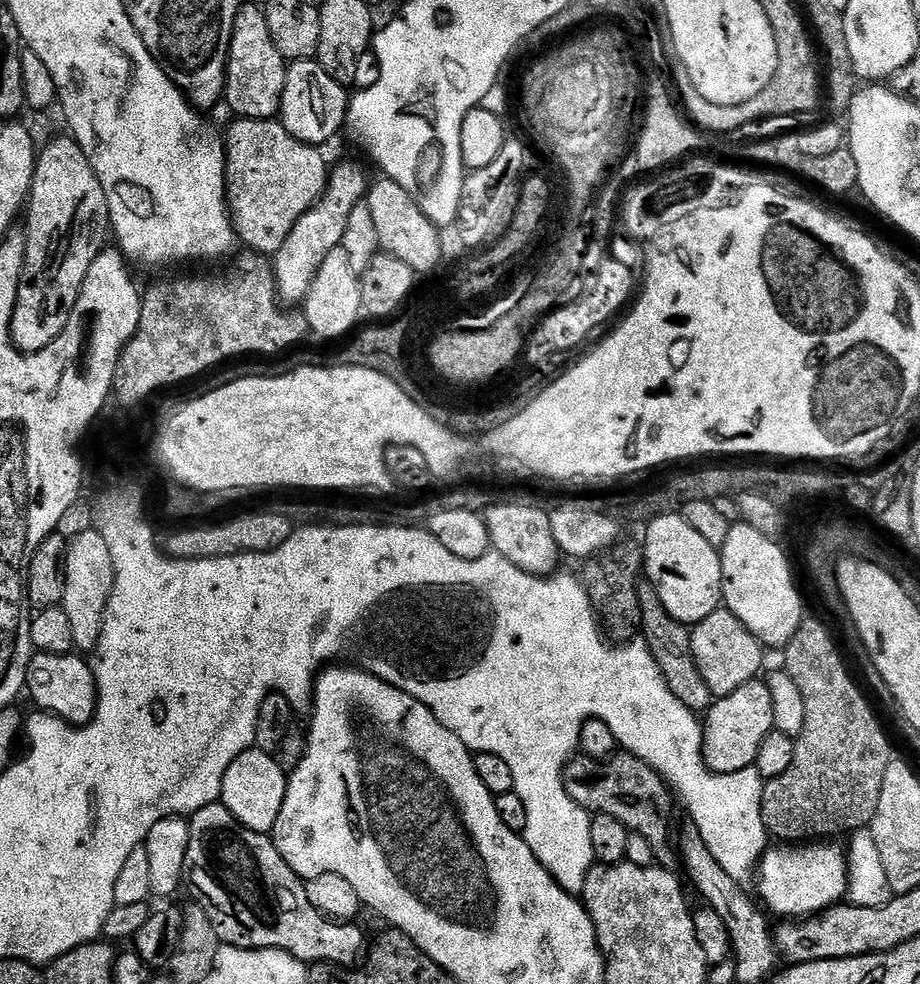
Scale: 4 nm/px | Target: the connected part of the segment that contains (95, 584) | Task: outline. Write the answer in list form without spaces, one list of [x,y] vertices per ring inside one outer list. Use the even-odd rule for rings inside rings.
[[[98,530],[80,532],[71,537],[66,554],[66,594],[63,607],[74,633],[76,648],[81,653],[95,653],[98,638],[102,638],[102,622],[110,594],[114,590],[114,562],[110,558],[110,546]]]

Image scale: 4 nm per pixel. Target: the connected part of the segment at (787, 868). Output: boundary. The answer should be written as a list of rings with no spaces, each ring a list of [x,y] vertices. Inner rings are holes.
[[[800,842],[795,846],[769,847],[761,856],[758,865],[758,880],[760,876],[760,896],[763,907],[776,918],[807,918],[824,912],[835,904],[841,903],[850,885],[850,865],[845,849],[835,848],[832,842]]]

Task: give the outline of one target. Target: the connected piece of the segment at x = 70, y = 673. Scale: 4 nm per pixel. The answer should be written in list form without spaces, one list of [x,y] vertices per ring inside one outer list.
[[[36,652],[28,667],[27,695],[32,695],[35,707],[41,712],[49,712],[52,716],[61,716],[67,724],[89,724],[96,717],[96,674],[91,663],[84,660],[80,654],[59,656],[58,654],[46,654]]]

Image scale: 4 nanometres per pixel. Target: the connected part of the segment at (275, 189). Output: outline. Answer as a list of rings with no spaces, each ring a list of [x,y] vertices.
[[[233,119],[228,132],[224,136],[224,153],[226,154],[226,182],[228,183],[228,211],[232,218],[232,226],[236,229],[239,243],[245,249],[258,252],[265,258],[275,257],[276,251],[286,242],[286,234],[294,230],[298,218],[309,212],[328,185],[330,164],[324,161],[319,147],[314,144],[303,144],[294,138],[280,123],[275,120]]]

